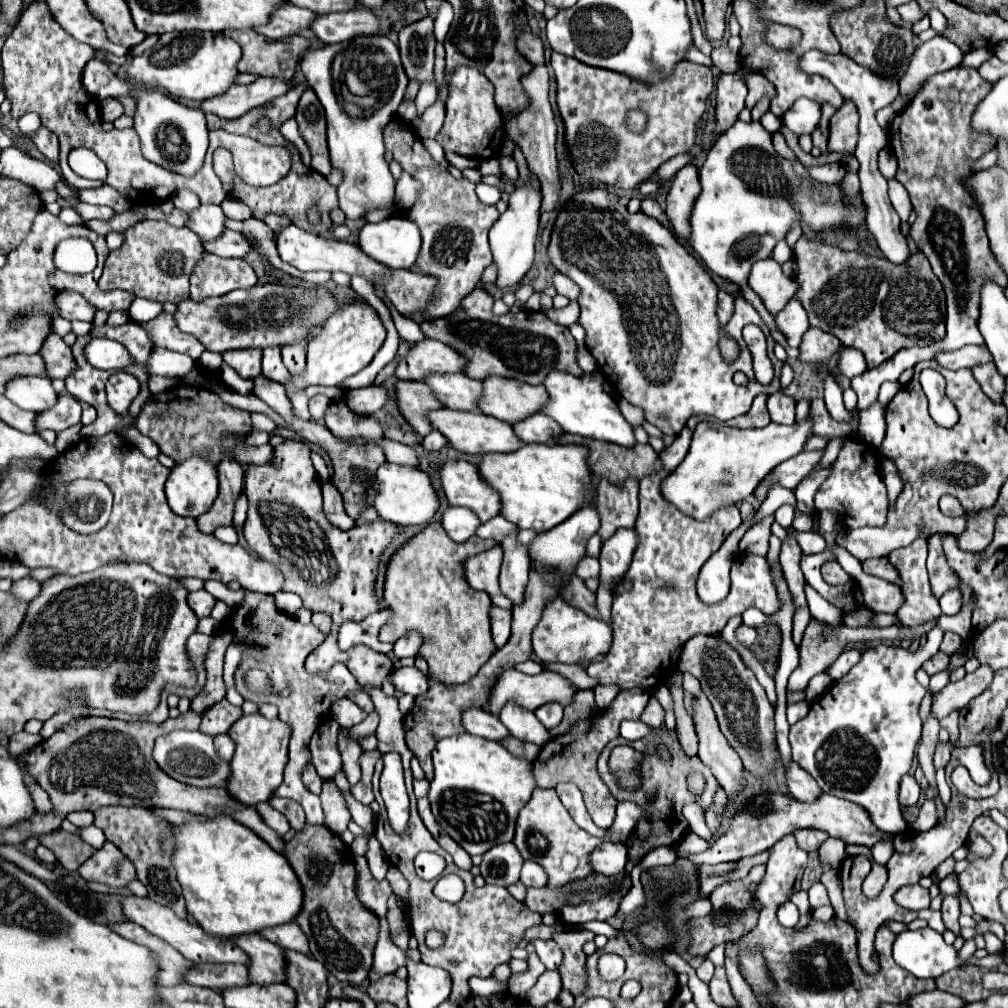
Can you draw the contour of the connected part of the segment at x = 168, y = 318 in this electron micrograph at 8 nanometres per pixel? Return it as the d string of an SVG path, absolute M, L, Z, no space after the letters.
M162 312L150 322L144 322L144 324L138 322L138 326L146 328L146 334L150 336L150 342L154 344L154 348L168 348L174 352L184 352L194 360L198 360L200 354L206 350L194 336L182 332L174 324L174 316L168 312Z

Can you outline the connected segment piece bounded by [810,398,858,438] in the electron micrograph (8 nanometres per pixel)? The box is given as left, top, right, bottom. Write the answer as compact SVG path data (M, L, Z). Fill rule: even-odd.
M812 400L812 422L814 422L814 434L820 434L820 436L828 436L828 438L836 438L836 436L844 436L844 434L850 434L850 432L856 432L858 430L858 412L854 412L854 422L850 424L844 424L844 422L836 422L826 406L824 406L824 400Z

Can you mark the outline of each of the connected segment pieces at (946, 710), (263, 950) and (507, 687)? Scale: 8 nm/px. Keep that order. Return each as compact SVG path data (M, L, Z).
M980 666L978 670L966 674L958 682L946 684L944 690L940 690L932 700L932 716L936 720L946 718L952 710L968 706L968 702L978 696L990 682L992 682L992 670L988 666Z
M246 934L234 938L234 942L250 956L252 964L250 982L266 986L274 982L286 982L286 956L282 956L284 948L266 940L260 934Z
M506 670L494 684L494 690L490 694L490 704L486 706L488 712L492 712L494 716L500 714L500 708L504 706L506 700L514 700L516 704L524 706L526 710L536 710L540 708L542 704L548 704L548 702L558 702L562 706L568 706L572 704L574 700L574 694L578 692L578 688L564 676L556 674L556 672L550 672L550 670L544 670L536 676L528 676L528 674L522 674L518 670Z

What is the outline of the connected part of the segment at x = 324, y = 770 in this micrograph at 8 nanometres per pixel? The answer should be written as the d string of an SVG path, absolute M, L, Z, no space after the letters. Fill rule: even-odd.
M330 720L328 724L324 724L312 738L310 742L310 750L312 750L312 762L316 772L328 780L334 778L336 772L342 768L342 758L336 746L336 736L338 736L338 724L334 720Z

